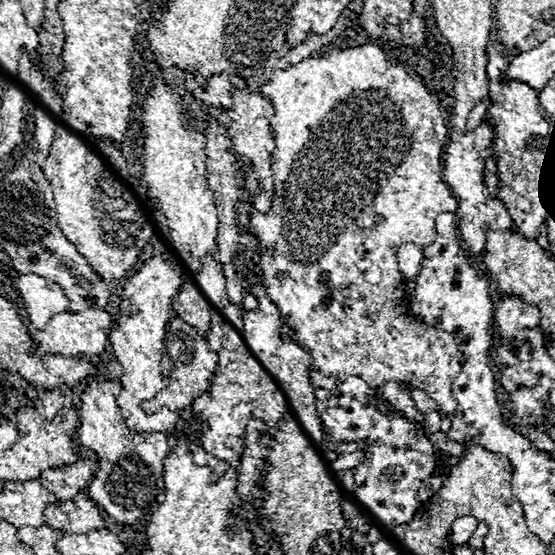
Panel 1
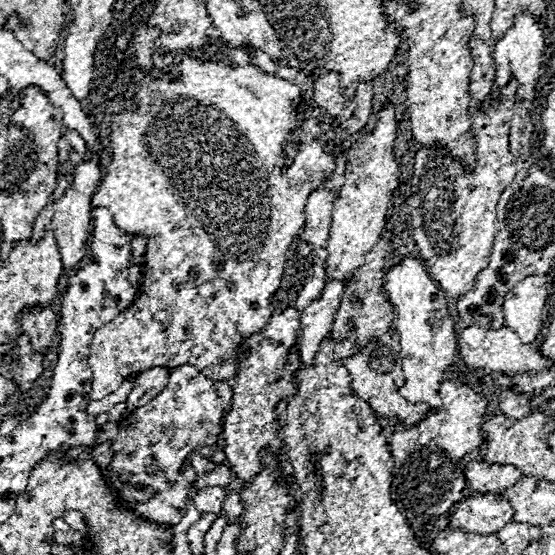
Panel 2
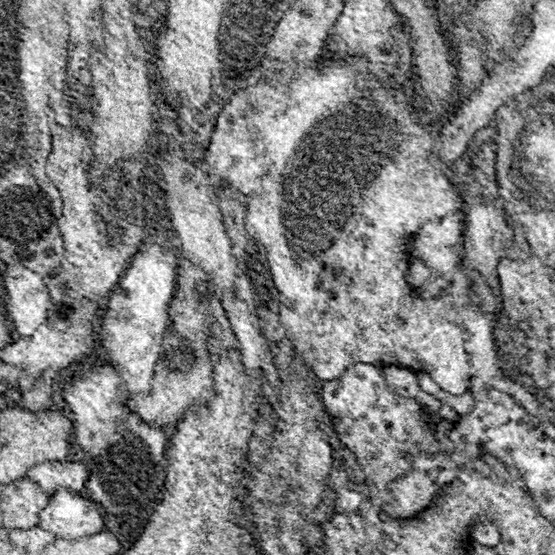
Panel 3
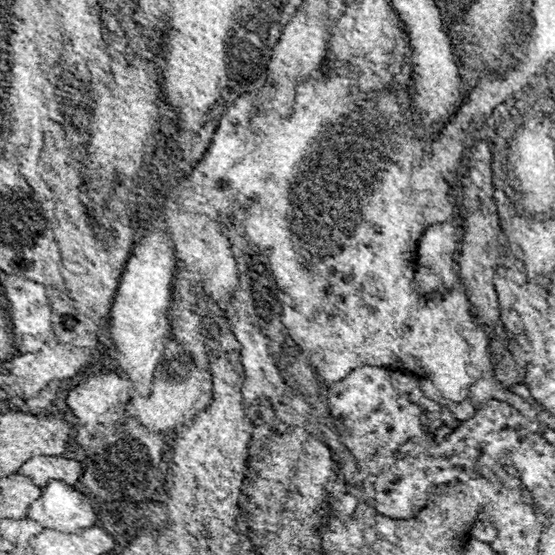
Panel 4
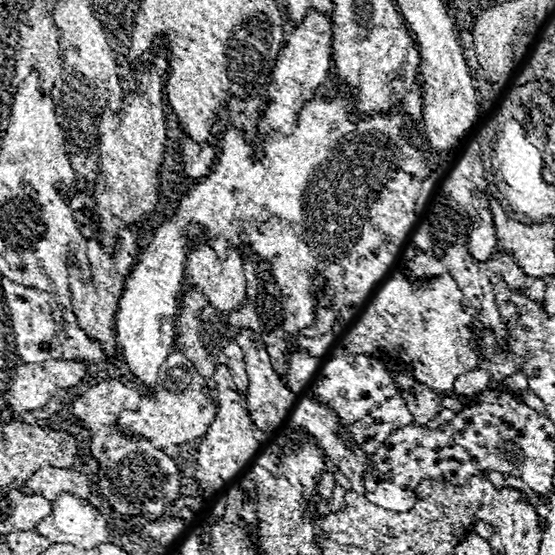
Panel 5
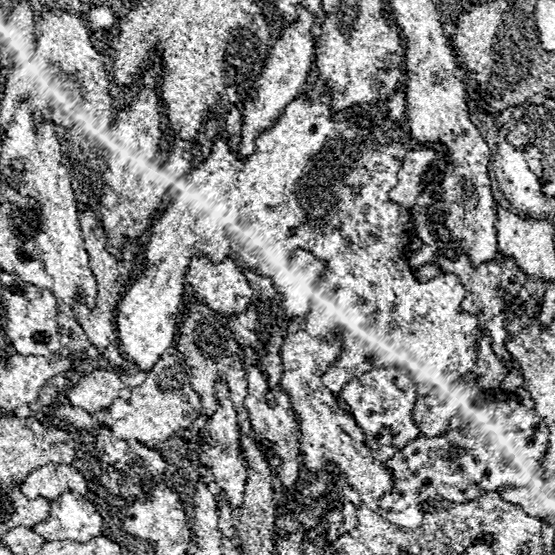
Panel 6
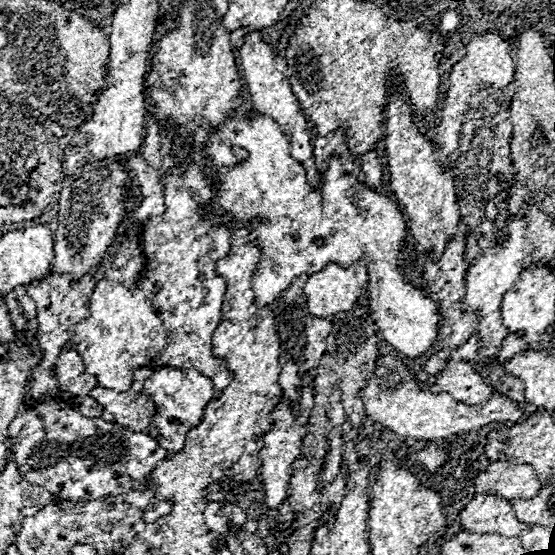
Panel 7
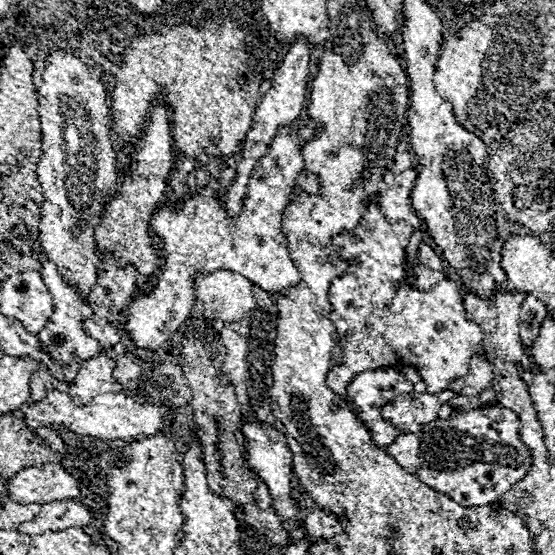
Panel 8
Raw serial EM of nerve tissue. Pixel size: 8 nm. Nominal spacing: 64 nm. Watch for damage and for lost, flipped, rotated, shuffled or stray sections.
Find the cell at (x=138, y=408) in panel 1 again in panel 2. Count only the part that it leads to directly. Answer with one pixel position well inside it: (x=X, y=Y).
(x=427, y=344)

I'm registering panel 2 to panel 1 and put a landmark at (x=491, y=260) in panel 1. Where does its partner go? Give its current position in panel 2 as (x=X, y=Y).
(x=57, y=255)

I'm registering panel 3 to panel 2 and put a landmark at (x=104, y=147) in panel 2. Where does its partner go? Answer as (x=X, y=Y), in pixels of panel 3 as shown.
(x=448, y=148)

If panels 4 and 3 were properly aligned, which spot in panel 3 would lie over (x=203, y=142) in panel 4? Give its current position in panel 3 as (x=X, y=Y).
(x=202, y=141)

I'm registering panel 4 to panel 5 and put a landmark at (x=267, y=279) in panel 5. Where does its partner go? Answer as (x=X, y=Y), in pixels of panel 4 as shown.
(x=262, y=272)

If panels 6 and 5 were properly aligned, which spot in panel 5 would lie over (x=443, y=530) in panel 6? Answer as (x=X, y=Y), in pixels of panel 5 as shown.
(x=435, y=518)

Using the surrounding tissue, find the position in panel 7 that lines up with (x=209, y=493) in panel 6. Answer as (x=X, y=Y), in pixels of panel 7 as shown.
(x=350, y=489)

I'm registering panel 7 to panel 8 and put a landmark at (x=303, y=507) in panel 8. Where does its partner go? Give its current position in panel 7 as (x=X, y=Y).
(x=251, y=507)

